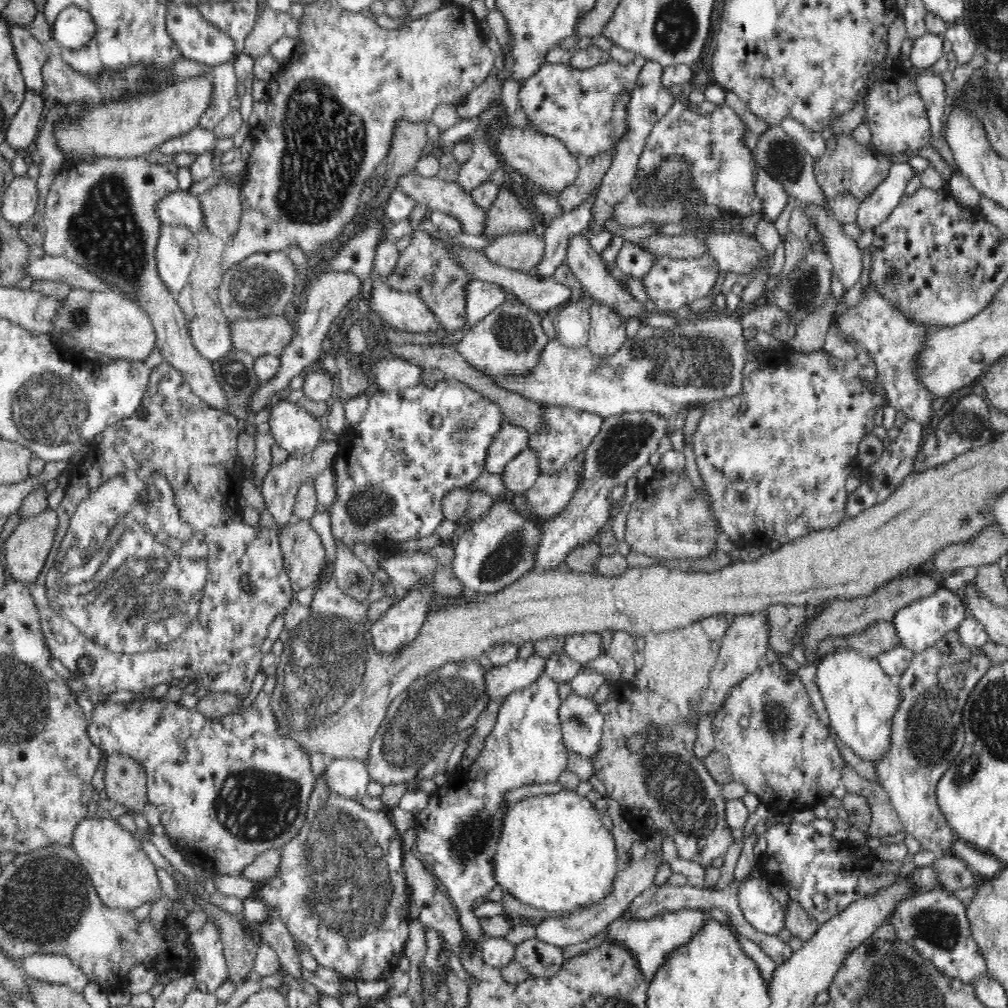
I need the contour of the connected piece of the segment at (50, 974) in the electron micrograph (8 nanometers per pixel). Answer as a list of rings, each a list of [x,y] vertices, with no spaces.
[[[30,955],[20,961],[24,971],[49,984],[68,986],[82,993],[89,981],[66,955]]]

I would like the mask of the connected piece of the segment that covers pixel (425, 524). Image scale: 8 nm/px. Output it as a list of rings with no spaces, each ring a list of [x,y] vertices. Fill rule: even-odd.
[[[444,380],[438,382],[436,388],[426,388],[422,385],[424,392],[420,392],[420,385],[416,388],[404,388],[398,391],[378,391],[369,395],[369,406],[362,417],[361,422],[356,428],[350,429],[342,443],[341,449],[338,450],[333,462],[334,488],[336,488],[336,500],[330,506],[330,528],[332,536],[336,542],[344,542],[346,546],[355,544],[372,544],[381,553],[391,553],[406,548],[416,540],[430,536],[435,533],[436,527],[444,520],[443,500],[447,494],[454,489],[466,488],[472,484],[478,477],[486,472],[487,451],[491,448],[496,436],[503,430],[505,425],[510,424],[504,416],[503,408],[498,407],[496,402],[484,396],[483,392],[478,392],[468,387],[468,384],[456,382],[456,380]],[[438,415],[442,418],[442,425],[438,430],[434,430],[430,424],[430,417]]]

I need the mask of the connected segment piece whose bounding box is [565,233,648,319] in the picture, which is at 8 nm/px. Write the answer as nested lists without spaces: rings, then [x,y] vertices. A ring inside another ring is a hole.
[[[584,234],[570,235],[565,246],[566,260],[565,262],[570,267],[570,270],[580,284],[587,290],[590,296],[596,300],[608,305],[613,310],[616,310],[624,319],[634,318],[639,319],[641,314],[646,317],[648,313],[642,310],[642,303],[636,301],[636,298],[630,293],[628,287],[620,285],[620,280],[616,280],[614,276],[606,269],[606,262],[592,247],[585,238]]]

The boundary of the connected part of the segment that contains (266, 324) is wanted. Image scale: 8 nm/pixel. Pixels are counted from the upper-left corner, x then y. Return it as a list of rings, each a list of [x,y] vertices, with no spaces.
[[[284,315],[229,322],[234,347],[247,352],[256,359],[265,354],[280,357],[292,342],[295,332]]]

